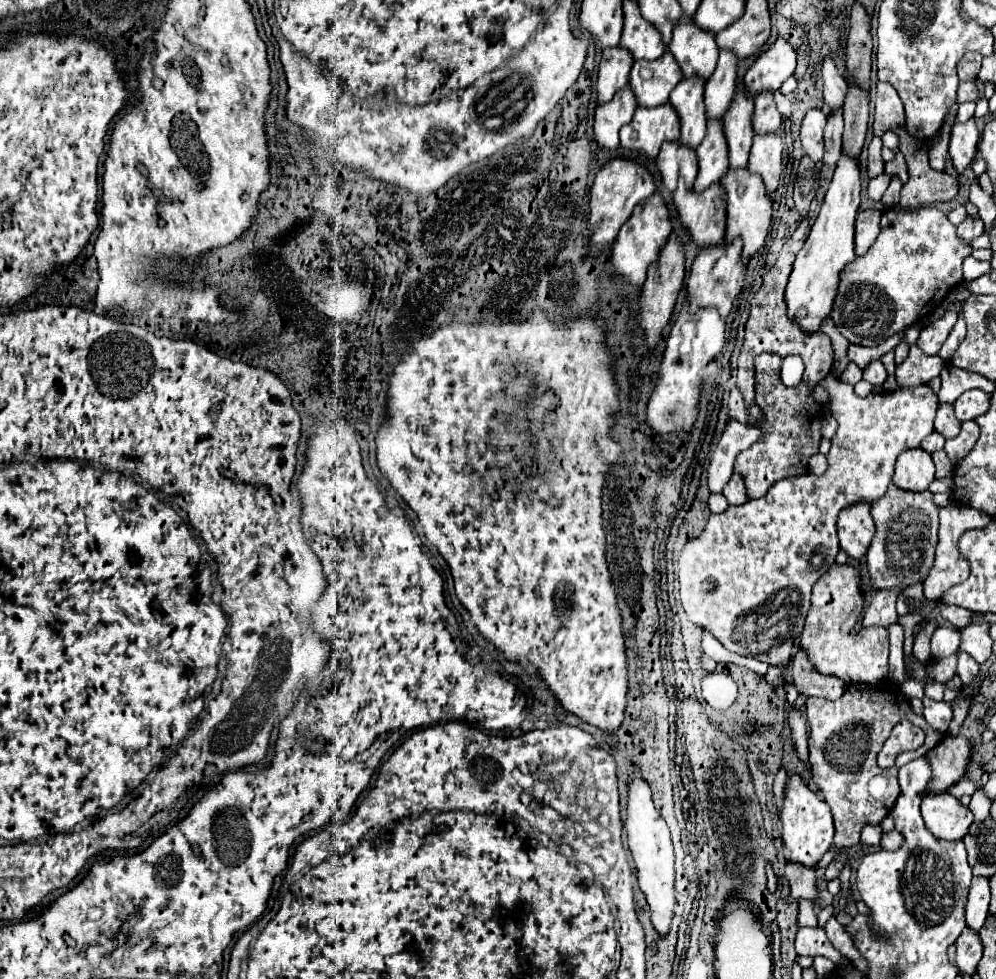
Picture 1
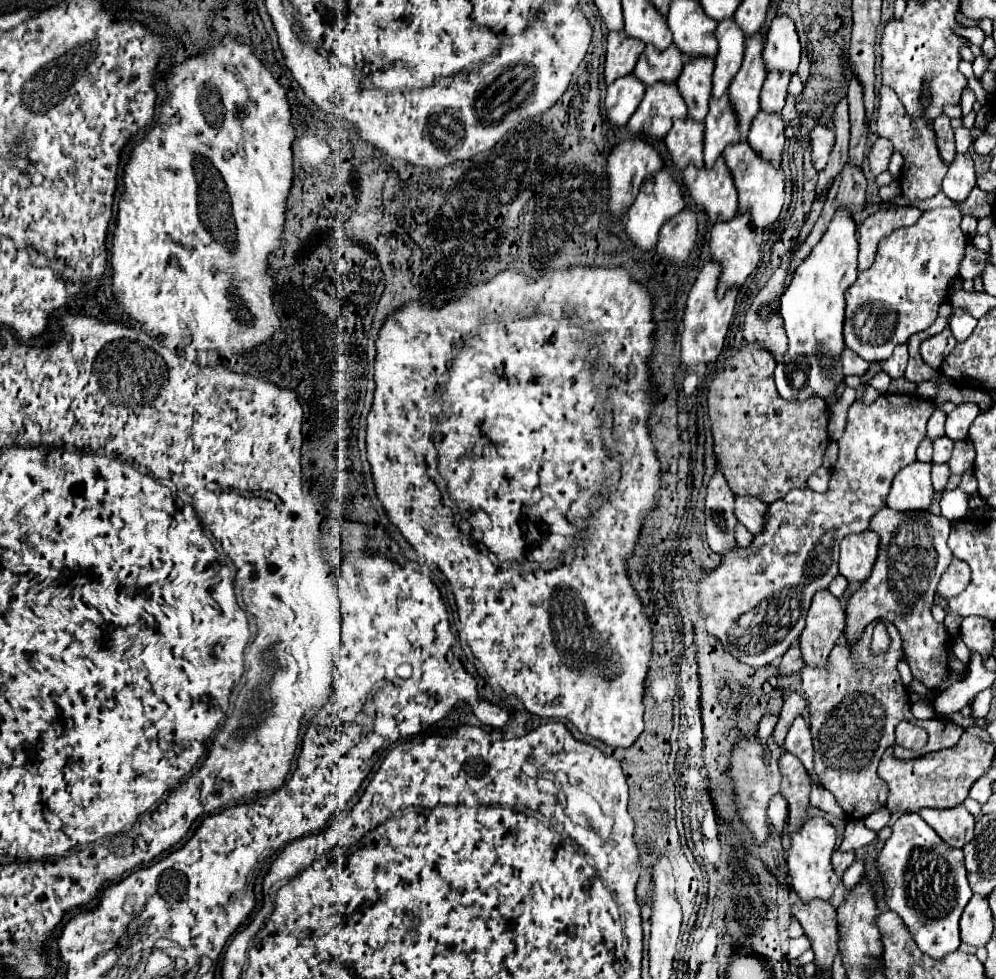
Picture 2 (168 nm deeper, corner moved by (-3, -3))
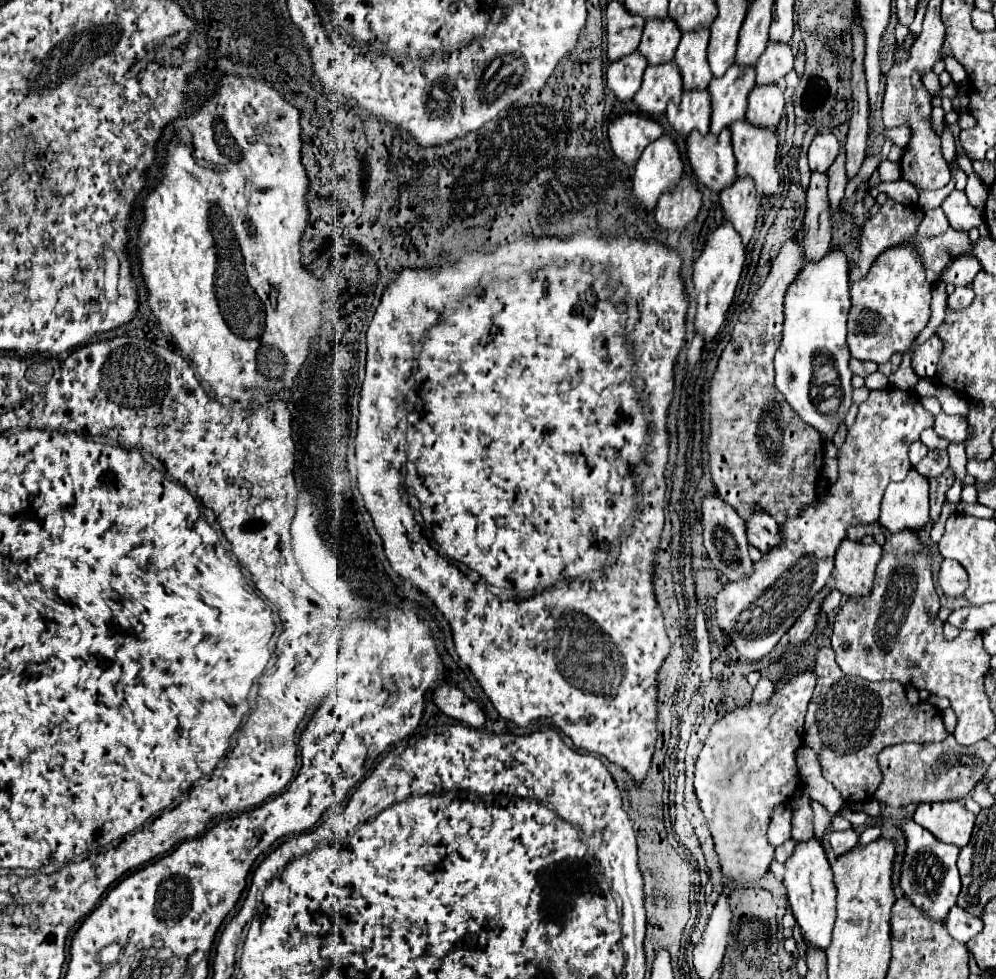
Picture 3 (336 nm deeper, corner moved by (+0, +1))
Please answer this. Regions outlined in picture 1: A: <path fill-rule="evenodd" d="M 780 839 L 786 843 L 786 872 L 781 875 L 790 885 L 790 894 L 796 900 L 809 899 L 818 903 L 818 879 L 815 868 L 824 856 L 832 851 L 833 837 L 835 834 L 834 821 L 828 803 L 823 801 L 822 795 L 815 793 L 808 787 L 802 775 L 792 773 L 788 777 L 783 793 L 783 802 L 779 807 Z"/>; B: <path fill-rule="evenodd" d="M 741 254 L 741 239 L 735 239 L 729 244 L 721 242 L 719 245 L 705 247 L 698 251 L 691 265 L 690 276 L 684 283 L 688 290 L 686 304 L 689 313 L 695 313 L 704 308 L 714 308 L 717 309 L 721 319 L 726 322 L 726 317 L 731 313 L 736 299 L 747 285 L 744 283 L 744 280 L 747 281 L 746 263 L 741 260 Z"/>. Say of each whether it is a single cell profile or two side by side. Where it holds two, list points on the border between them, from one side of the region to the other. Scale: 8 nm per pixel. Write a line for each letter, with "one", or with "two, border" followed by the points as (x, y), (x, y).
A: two, border (784, 859), (800, 862), (815, 867)
B: one

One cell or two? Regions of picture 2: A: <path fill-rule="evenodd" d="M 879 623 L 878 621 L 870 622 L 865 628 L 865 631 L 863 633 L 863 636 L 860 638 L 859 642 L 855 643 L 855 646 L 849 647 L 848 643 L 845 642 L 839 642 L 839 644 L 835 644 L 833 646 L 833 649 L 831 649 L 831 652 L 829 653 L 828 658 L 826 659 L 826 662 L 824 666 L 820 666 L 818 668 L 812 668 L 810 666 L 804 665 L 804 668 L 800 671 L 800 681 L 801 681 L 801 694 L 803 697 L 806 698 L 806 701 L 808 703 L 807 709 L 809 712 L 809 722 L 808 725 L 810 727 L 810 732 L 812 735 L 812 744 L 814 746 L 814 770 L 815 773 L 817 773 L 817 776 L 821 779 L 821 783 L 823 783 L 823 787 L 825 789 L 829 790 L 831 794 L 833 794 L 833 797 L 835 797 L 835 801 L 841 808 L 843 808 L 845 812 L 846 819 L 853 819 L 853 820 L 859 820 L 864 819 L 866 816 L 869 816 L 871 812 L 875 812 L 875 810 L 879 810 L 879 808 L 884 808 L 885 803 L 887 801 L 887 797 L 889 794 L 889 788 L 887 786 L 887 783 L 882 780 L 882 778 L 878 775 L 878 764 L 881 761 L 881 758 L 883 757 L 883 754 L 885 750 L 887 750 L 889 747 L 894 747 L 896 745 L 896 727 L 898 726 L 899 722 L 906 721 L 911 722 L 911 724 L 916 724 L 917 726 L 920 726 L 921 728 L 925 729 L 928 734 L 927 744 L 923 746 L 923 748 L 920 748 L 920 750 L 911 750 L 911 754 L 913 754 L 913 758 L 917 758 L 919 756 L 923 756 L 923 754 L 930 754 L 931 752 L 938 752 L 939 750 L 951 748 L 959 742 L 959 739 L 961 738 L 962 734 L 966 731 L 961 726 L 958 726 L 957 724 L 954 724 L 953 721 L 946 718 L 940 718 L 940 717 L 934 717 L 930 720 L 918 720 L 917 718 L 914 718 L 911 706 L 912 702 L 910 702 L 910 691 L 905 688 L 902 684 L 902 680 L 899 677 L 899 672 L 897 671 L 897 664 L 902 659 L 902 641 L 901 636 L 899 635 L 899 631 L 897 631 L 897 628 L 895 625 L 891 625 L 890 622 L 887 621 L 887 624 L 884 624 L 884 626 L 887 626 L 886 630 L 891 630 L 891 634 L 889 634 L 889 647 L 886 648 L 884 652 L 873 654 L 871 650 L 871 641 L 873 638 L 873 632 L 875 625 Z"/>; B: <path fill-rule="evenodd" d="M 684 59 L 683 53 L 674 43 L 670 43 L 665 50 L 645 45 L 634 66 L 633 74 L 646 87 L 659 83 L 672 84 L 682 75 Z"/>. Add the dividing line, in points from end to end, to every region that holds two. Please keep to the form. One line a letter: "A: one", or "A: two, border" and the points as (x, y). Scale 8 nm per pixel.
A: one
B: one

